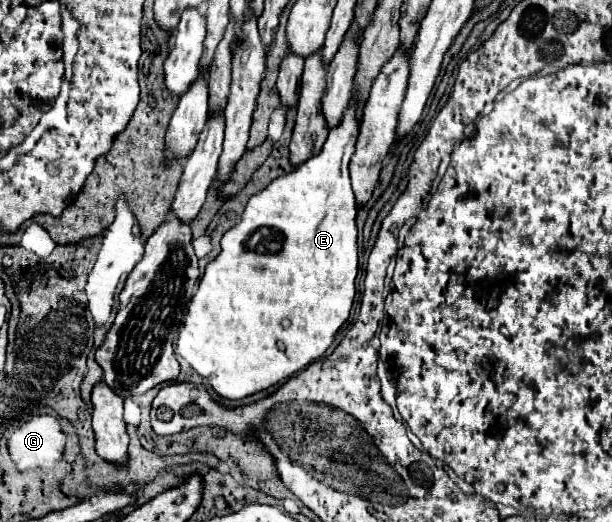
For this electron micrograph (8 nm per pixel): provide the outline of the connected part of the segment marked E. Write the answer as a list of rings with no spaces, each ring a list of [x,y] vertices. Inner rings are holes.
[[[351,102],[341,124],[329,132],[317,156],[251,196],[241,220],[225,232],[221,254],[207,266],[197,292],[189,300],[179,328],[177,352],[197,374],[209,380],[219,398],[241,400],[301,372],[325,354],[337,330],[347,322],[357,276],[357,210],[349,182],[349,160],[357,132],[359,120]],[[283,320],[289,320],[287,328],[283,328]]]

